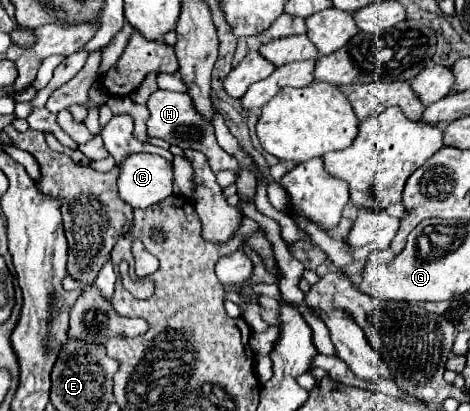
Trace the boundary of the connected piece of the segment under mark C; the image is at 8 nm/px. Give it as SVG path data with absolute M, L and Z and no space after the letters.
M139 152L119 164L117 186L131 208L149 208L173 194L173 168L157 154Z

